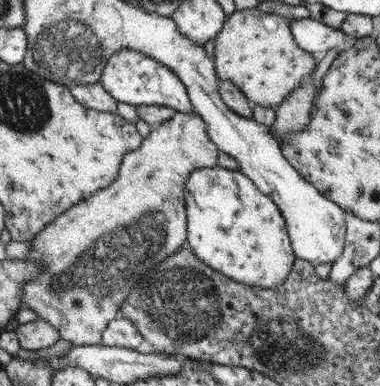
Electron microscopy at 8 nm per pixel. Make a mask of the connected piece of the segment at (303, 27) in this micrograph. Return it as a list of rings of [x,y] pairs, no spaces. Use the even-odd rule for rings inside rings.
[[[310,17],[291,20],[288,25],[295,44],[309,54],[327,52],[329,49],[343,52],[358,41],[349,38],[339,28],[331,28]]]

